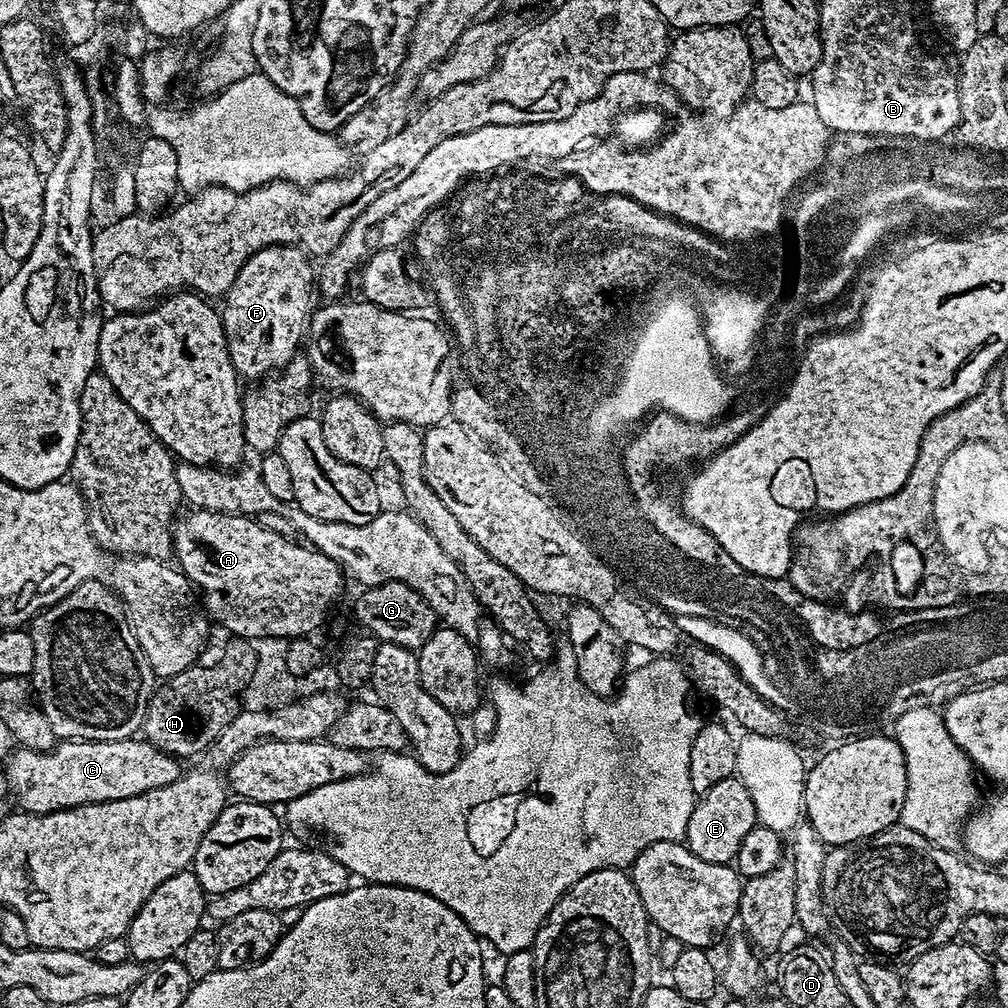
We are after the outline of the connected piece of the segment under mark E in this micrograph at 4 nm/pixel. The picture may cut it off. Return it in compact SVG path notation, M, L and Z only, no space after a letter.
M734 775L718 782L718 786L703 793L695 801L686 845L704 862L731 865L738 854L738 846L742 846L742 838L746 838L746 834L757 827L754 798L750 798L750 790L741 782L739 775Z

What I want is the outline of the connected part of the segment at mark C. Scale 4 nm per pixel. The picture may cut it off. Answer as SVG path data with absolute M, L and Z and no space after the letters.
M144 738L126 740L66 740L48 752L17 747L6 761L11 795L25 812L43 814L80 804L134 798L158 786L170 786L182 775L181 761Z

